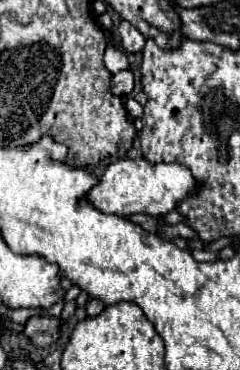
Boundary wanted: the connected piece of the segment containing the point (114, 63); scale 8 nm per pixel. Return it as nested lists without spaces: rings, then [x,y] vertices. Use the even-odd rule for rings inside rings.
[[[108,46],[104,53],[104,64],[106,64],[106,68],[108,68],[112,74],[116,74],[116,72],[128,68],[128,58],[126,58],[126,54],[120,52],[118,48]]]

